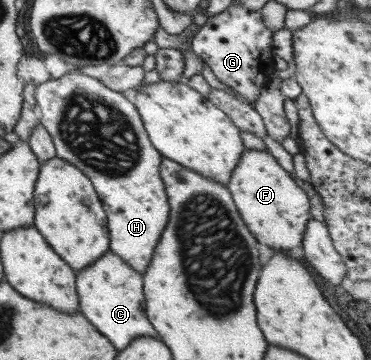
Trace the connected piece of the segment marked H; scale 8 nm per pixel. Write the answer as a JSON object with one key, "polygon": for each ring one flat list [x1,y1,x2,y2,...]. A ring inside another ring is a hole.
{"polygon":[[71,69,60,78,50,78,38,84,34,88,33,96,40,109,39,123,51,137,55,157,80,169,91,181,99,197,105,211,109,251,118,255,126,265,130,265,132,271,142,275,152,259,152,251,167,223,170,208,164,184,158,173,162,157,150,143,136,108,126,100,122,92,108,89,98,79,80,73,76,69],[104,145,110,149,104,151,102,149]]}

